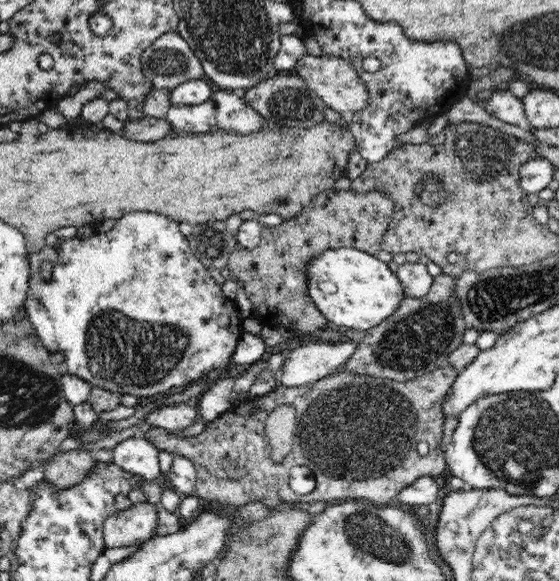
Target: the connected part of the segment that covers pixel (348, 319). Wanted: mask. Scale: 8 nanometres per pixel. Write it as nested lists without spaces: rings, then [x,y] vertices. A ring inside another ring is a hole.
[[[352,247],[326,249],[304,265],[306,293],[327,321],[348,331],[367,331],[387,319],[405,299],[397,276],[375,255]]]

